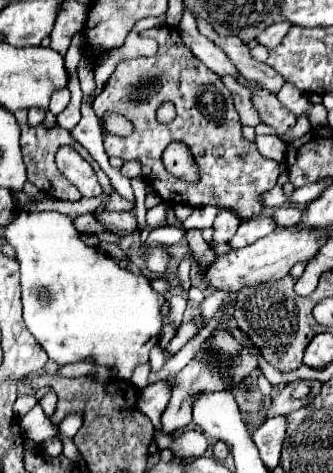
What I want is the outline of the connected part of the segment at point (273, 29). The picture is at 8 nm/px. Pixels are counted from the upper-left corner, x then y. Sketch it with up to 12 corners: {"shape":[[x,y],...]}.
{"shape":[[275,23],[261,31],[255,41],[267,49],[281,43],[291,23]]}

